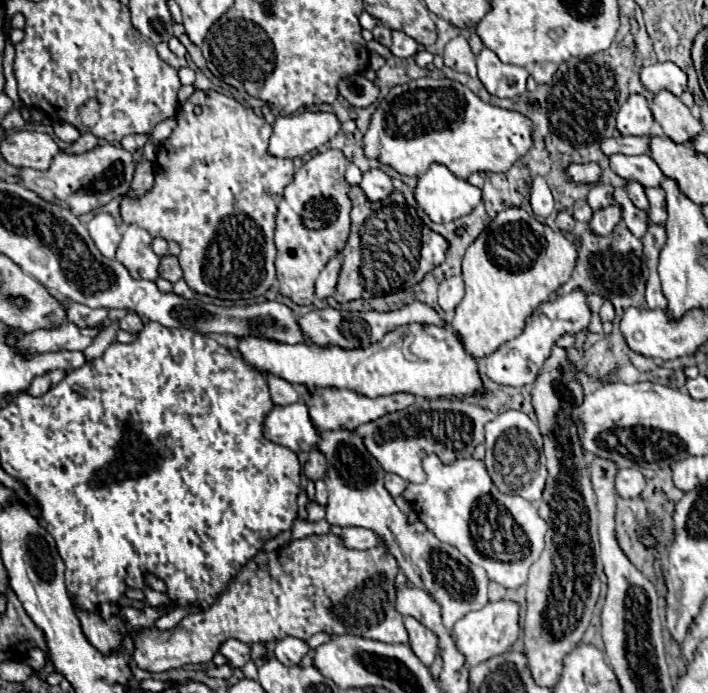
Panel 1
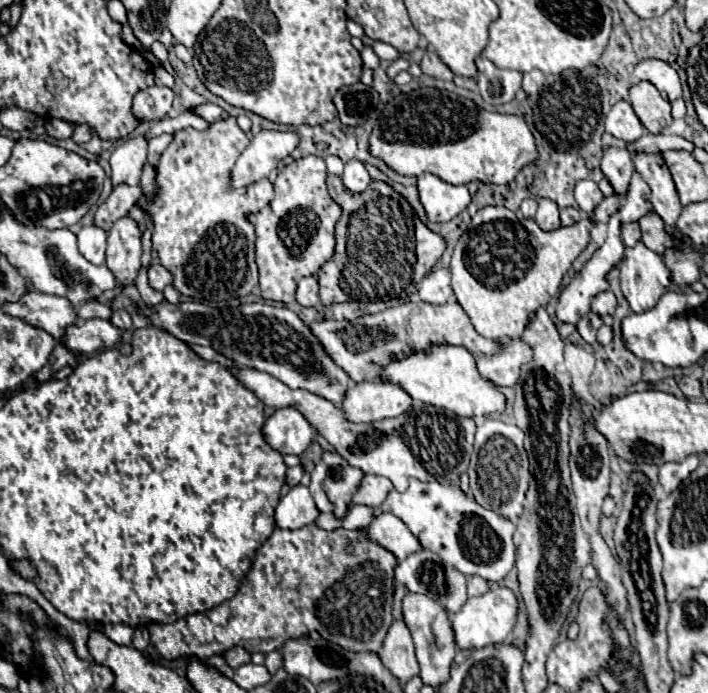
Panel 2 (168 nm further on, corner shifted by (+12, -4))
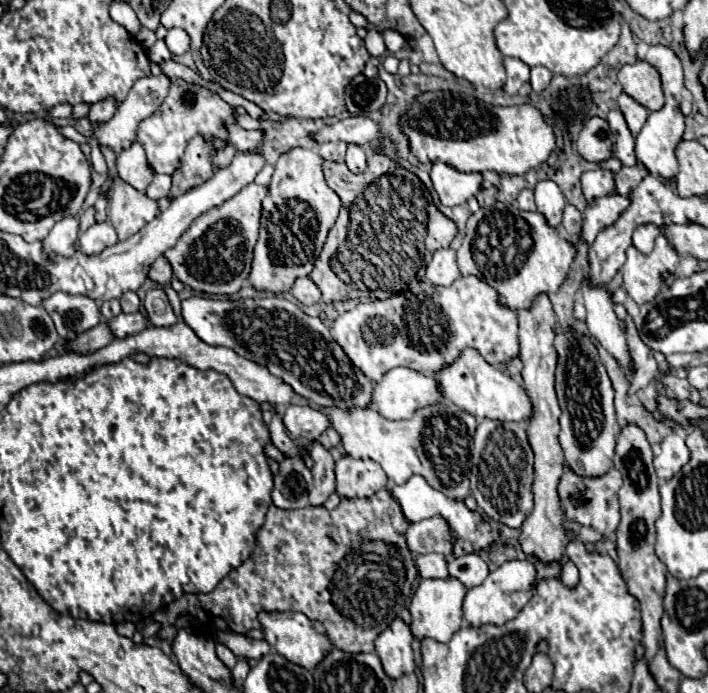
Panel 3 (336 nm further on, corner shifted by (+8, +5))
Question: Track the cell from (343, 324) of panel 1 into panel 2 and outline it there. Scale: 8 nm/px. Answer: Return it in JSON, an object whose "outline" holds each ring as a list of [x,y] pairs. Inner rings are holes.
{"outline":[[[456,300],[444,306],[434,306],[424,302],[406,302],[378,314],[368,314],[364,318],[358,318],[356,322],[318,320],[310,324],[310,330],[318,338],[318,342],[324,346],[328,356],[354,382],[378,378],[380,368],[388,364],[394,356],[404,358],[432,344],[454,344],[454,346],[464,346],[470,352],[482,352],[482,354],[494,354],[498,350],[498,342],[488,340],[474,330],[470,318],[466,316],[466,312],[460,308]]]}

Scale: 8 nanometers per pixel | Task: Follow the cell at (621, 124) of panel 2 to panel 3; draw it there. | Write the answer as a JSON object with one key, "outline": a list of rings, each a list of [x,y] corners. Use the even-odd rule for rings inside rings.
{"outline":[[[622,93],[618,97],[618,109],[624,113],[626,117],[626,123],[628,123],[628,129],[636,135],[640,133],[640,129],[644,127],[644,121],[648,119],[648,109],[644,105],[640,105],[638,101],[634,101],[630,95]]]}

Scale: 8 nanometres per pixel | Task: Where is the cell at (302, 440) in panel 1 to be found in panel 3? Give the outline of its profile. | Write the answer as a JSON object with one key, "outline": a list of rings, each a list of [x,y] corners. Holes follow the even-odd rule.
{"outline":[[[290,405],[284,413],[284,425],[294,439],[316,441],[328,427],[328,415],[310,405]]]}

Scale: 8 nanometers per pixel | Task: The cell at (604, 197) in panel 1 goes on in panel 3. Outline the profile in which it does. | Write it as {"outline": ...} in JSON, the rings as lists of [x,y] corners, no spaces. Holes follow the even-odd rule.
{"outline":[[[602,167],[594,171],[586,171],[582,175],[582,191],[584,191],[586,201],[610,195],[614,191],[614,173]]]}

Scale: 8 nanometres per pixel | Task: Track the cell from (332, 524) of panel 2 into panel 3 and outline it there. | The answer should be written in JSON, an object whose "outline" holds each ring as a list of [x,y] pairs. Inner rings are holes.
{"outline":[[[342,455],[336,461],[336,491],[340,497],[370,497],[388,485],[384,469],[368,459]]]}

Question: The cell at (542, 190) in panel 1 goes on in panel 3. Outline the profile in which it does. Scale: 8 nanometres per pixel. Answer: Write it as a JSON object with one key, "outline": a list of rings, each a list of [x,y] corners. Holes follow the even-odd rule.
{"outline":[[[524,189],[524,191],[518,195],[518,207],[524,209],[524,211],[536,211],[532,189]]]}

